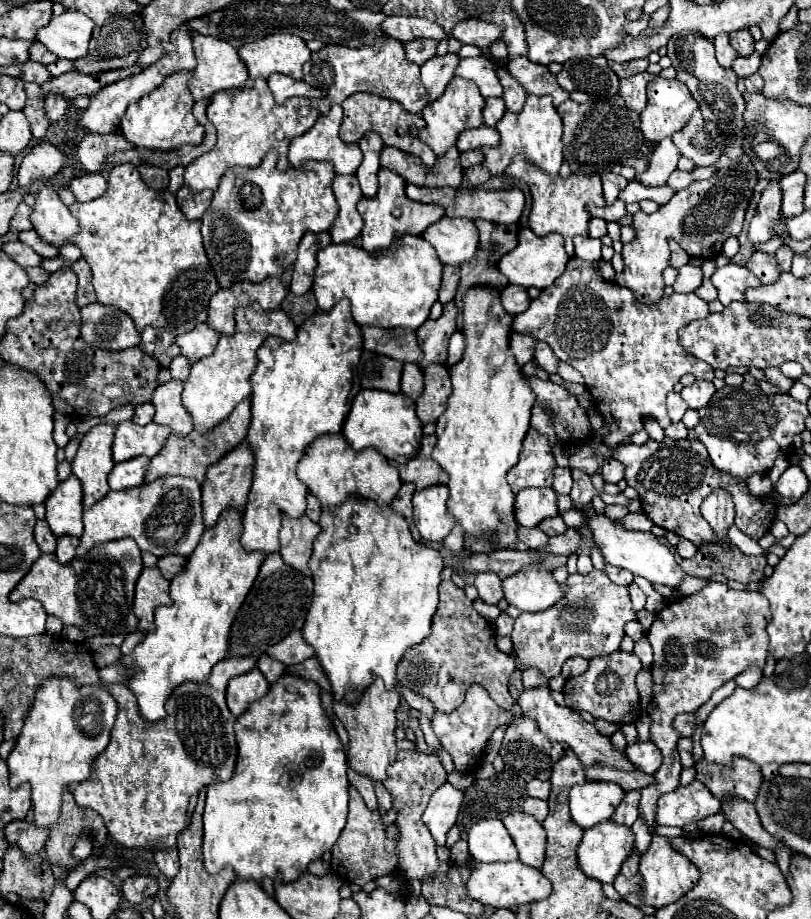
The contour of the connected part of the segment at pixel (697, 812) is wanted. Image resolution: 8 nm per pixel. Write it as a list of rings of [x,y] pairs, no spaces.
[[[698,780],[664,794],[658,800],[656,822],[662,826],[686,826],[720,812],[720,800]]]

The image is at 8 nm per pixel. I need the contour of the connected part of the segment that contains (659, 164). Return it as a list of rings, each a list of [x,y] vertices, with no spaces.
[[[664,138],[662,142],[658,142],[654,150],[648,170],[644,174],[638,174],[638,180],[644,186],[662,186],[666,184],[668,176],[676,170],[678,160],[680,160],[680,150],[674,146],[672,138]]]

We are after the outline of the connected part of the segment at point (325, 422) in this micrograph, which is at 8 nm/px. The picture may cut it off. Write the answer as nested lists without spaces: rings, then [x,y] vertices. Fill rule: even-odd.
[[[342,298],[332,310],[316,312],[304,320],[292,342],[268,336],[258,350],[258,366],[252,374],[252,422],[248,428],[248,442],[256,452],[254,482],[244,508],[244,550],[262,550],[266,554],[278,552],[278,530],[282,516],[298,518],[306,510],[306,486],[296,478],[296,464],[304,456],[306,446],[322,434],[338,434],[350,410],[350,400],[361,390],[356,366],[362,356],[362,332],[350,312],[350,300]]]

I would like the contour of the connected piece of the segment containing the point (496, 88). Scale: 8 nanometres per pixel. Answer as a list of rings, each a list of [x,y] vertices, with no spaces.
[[[478,56],[478,58],[462,58],[458,68],[456,68],[456,76],[460,78],[468,78],[468,80],[474,80],[480,88],[480,94],[484,98],[490,98],[490,96],[502,96],[502,84],[496,76],[496,70],[494,70],[494,64],[484,58],[484,56]]]

